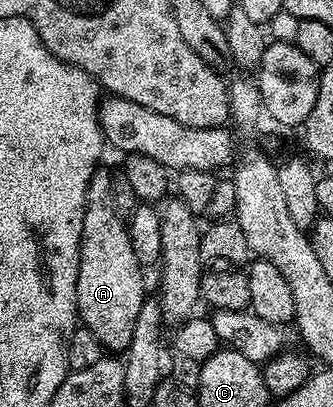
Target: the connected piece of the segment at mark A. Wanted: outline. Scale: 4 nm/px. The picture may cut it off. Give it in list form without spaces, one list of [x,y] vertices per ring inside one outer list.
[[[105,167],[94,170],[86,192],[86,210],[84,211],[84,227],[80,243],[80,263],[76,279],[76,299],[78,300],[78,315],[81,324],[102,344],[103,350],[124,351],[132,343],[132,331],[136,327],[136,319],[140,315],[140,307],[148,299],[146,281],[142,278],[144,266],[132,252],[132,239],[127,222],[116,215],[116,207],[112,203],[112,173]]]

